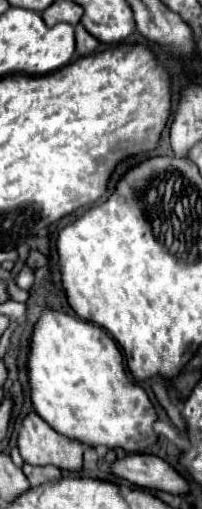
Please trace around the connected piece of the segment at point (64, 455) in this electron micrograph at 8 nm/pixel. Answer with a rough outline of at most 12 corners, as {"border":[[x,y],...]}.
{"border":[[37,413],[23,419],[25,463],[81,469],[83,445]]}

